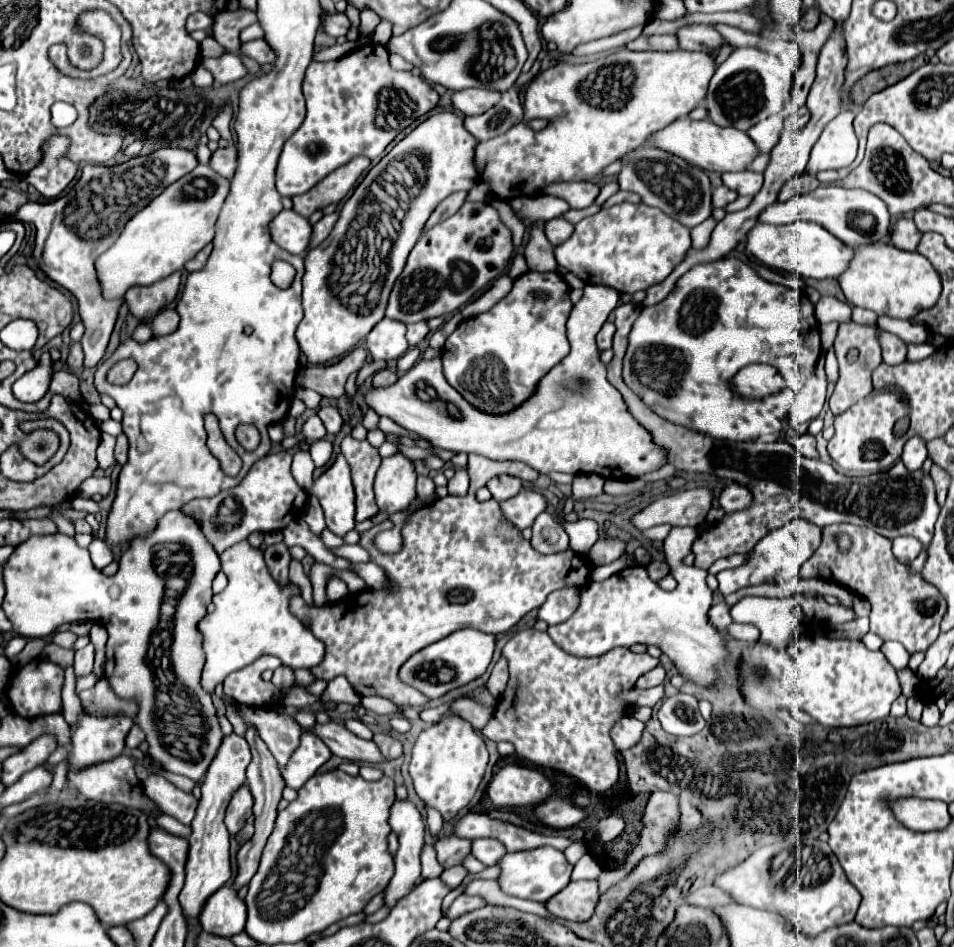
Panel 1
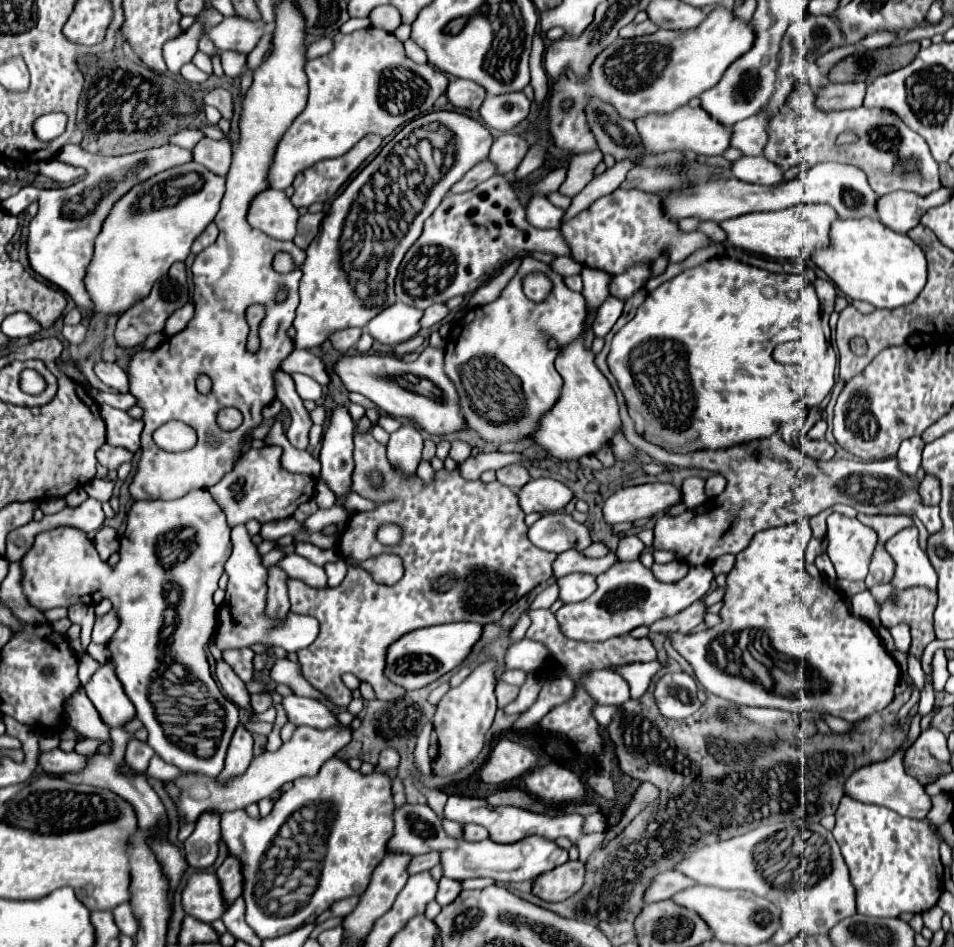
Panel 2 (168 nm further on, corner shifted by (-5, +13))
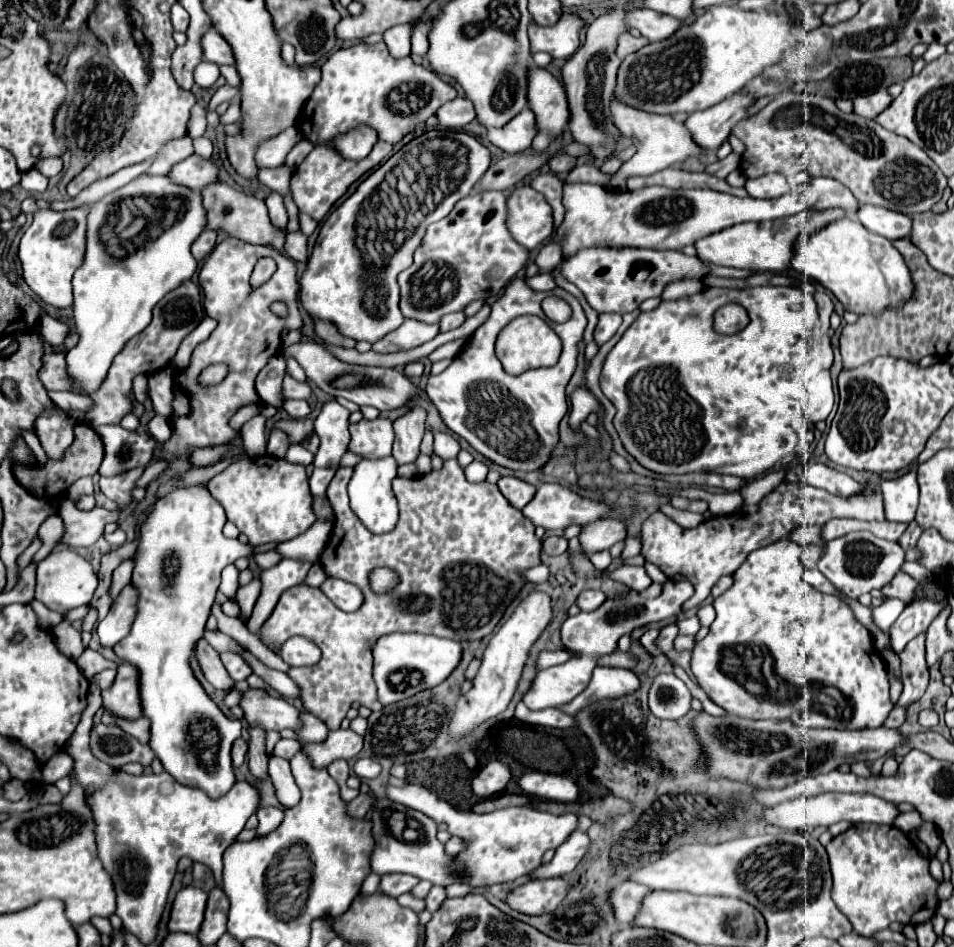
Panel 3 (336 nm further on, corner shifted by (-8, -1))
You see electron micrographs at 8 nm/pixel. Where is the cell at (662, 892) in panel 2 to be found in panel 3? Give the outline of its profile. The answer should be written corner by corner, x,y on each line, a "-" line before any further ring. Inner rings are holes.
621,883
609,891
607,903
619,925
627,925
629,919
633,919
633,915
637,913
637,903
641,903
641,895
649,891
651,889
641,887
639,883

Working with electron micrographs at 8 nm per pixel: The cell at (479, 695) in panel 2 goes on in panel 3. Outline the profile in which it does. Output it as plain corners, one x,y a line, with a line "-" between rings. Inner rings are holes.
533,591
529,593
511,613
511,617
501,625
501,629
491,637
485,653
483,653
483,663
477,671
477,677
473,681
473,689
465,693
455,707
455,713
451,717
451,735
459,737
465,735
467,731
473,731
479,723
485,719
491,719
493,715
499,715
507,709
511,703
525,661
529,659
529,651
533,643
541,637
545,627
549,625
553,613
551,613
551,597
543,591

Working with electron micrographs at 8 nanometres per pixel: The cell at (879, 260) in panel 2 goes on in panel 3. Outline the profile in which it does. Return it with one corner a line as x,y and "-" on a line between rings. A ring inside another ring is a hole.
851,217
837,219
813,235
799,235
789,265
807,279
821,283
843,303
847,311
857,315
879,315
885,307
901,307
901,303
905,303
905,299
913,293
909,269
905,267
901,253
893,247
893,241
873,235

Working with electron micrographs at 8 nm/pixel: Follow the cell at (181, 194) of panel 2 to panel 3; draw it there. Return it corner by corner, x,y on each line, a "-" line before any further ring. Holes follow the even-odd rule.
147,173
91,207
85,259
73,277
73,319
79,343
67,351
71,391
95,393
105,381
115,355
151,323
151,311
163,295
193,277
197,261
191,255
191,243
203,229
201,195

